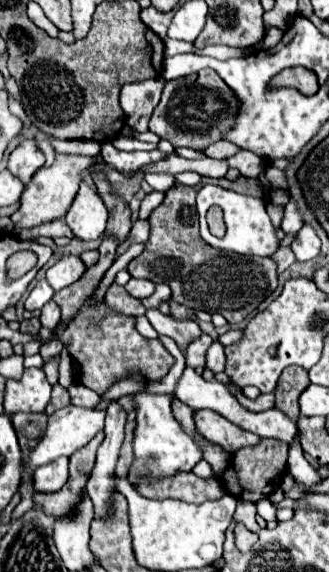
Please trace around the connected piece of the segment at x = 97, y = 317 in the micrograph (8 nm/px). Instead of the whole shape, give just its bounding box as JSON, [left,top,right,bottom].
[55,299,175,396]

